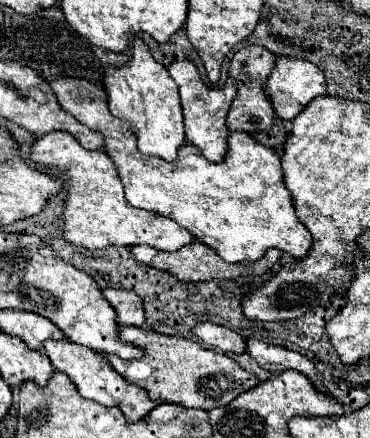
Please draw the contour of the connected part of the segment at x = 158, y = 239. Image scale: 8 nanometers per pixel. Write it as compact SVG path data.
M64 131L38 137L30 147L30 161L38 167L52 167L70 179L70 189L62 213L62 237L72 245L86 249L104 249L108 245L150 245L160 251L176 251L194 241L194 235L176 221L158 213L132 207L122 191L122 183L112 159L104 151L88 151Z

